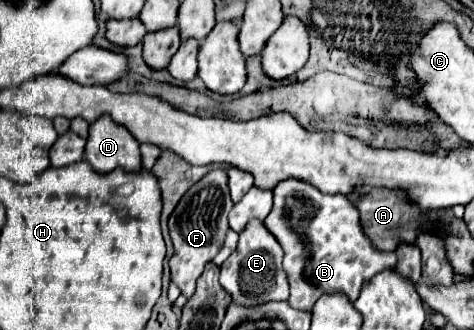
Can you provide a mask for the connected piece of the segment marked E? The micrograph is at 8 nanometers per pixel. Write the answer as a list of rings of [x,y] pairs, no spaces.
[[[250,219],[250,223],[240,233],[240,243],[236,251],[222,263],[220,267],[220,285],[226,293],[232,295],[232,301],[242,307],[258,307],[270,301],[284,301],[288,299],[288,279],[282,267],[282,247],[266,231],[264,223],[258,219]]]

